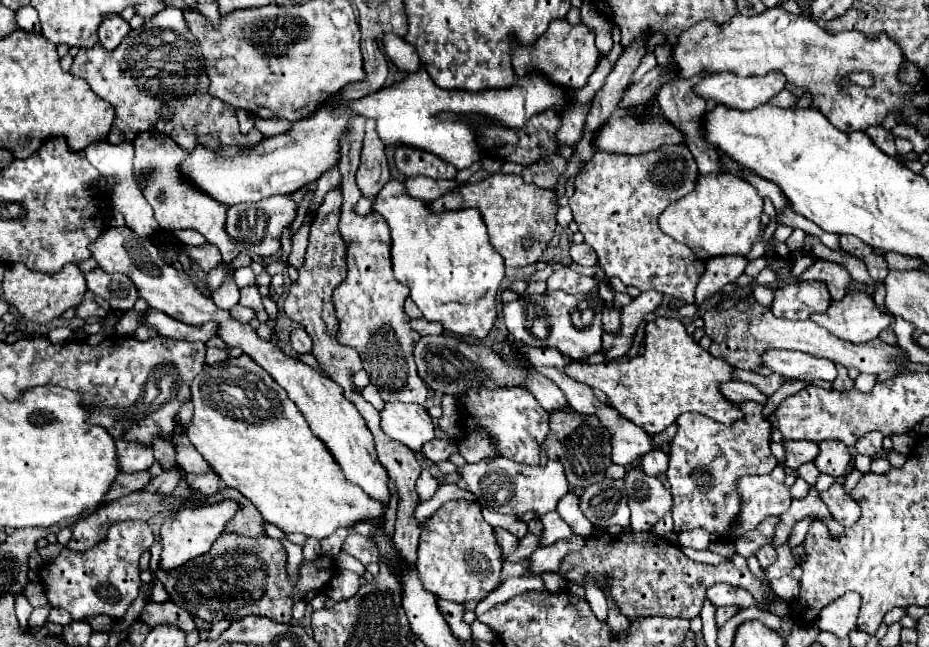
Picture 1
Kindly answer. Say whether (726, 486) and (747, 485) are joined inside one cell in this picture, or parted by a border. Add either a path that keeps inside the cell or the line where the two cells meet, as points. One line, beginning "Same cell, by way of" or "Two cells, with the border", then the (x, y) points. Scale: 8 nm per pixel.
Two cells, with the border (726, 539), (730, 535), (731, 523), (736, 519), (741, 508), (740, 497), (736, 490), (737, 479), (745, 475), (769, 474), (778, 465)

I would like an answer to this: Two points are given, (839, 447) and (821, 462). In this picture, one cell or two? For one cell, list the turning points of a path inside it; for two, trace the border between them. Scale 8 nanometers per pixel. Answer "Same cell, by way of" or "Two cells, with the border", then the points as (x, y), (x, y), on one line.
Same cell, by way of (824, 457)

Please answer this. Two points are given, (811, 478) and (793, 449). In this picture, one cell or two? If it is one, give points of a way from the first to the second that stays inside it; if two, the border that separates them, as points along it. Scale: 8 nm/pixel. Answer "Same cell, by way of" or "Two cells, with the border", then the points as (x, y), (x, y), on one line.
Two cells, with the border (795, 470), (796, 468), (799, 468), (802, 464), (814, 461)

